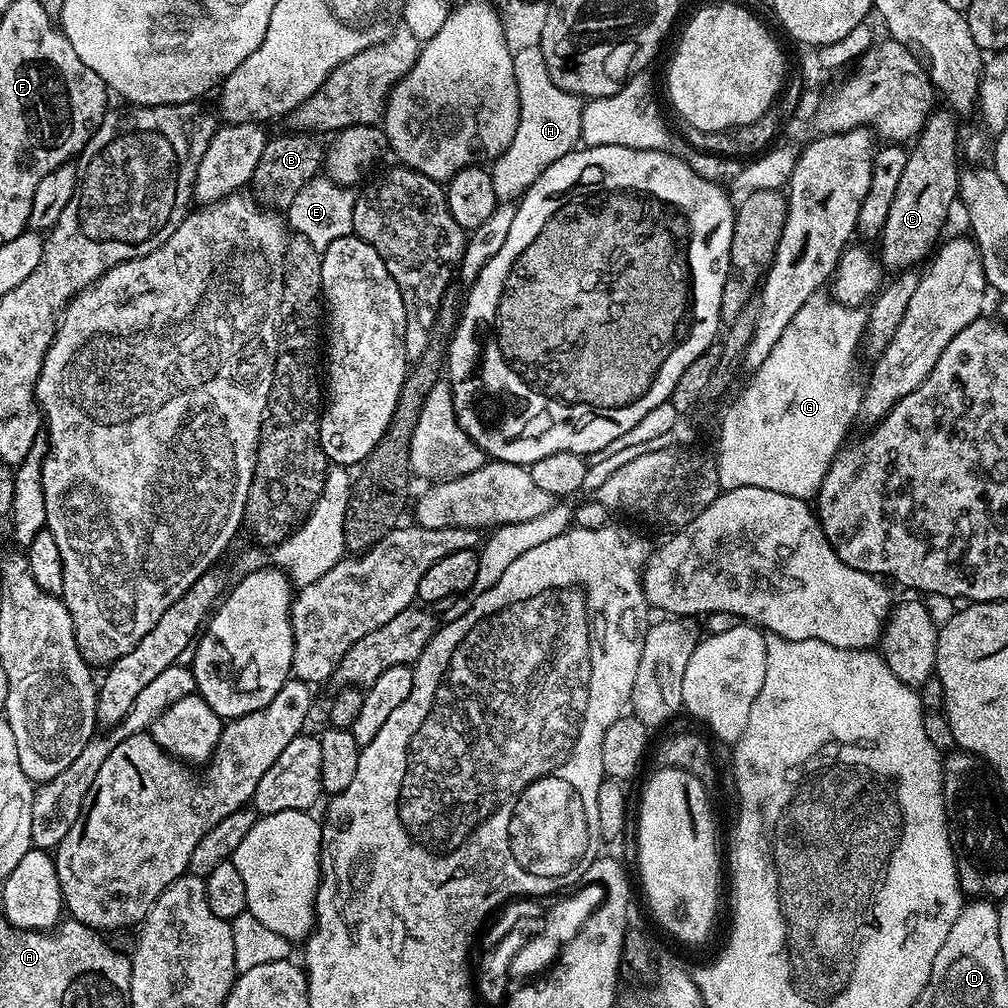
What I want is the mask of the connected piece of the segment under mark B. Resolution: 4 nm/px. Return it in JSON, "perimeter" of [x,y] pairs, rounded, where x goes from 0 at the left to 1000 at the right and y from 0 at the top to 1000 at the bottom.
{"perimeter":[[[286,129],[283,132],[283,135],[274,135],[271,139],[269,136],[263,142],[260,157],[256,157],[256,165],[248,180],[253,197],[267,208],[285,208],[296,190],[310,179],[314,178],[321,161],[323,147],[321,143],[317,144],[313,140],[316,138],[313,134],[293,129]]]}

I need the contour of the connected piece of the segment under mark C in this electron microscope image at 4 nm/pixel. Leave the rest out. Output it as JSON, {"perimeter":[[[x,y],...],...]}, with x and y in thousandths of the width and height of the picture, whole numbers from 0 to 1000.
{"perimeter":[[[926,110],[917,128],[908,136],[899,169],[895,169],[895,181],[891,181],[891,189],[883,203],[883,212],[879,212],[879,224],[871,235],[871,242],[874,242],[872,257],[885,272],[908,267],[909,261],[930,245],[933,229],[940,218],[940,209],[950,198],[954,167],[948,164],[949,116],[943,110],[936,110]]]}

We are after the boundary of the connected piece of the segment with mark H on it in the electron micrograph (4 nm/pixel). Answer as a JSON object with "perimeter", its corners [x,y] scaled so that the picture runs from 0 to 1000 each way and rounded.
{"perimeter":[[[525,46],[508,58],[509,83],[514,86],[515,119],[506,145],[487,164],[487,180],[493,199],[510,200],[524,189],[542,165],[568,150],[576,140],[580,100],[560,91],[546,77],[536,46]]]}

